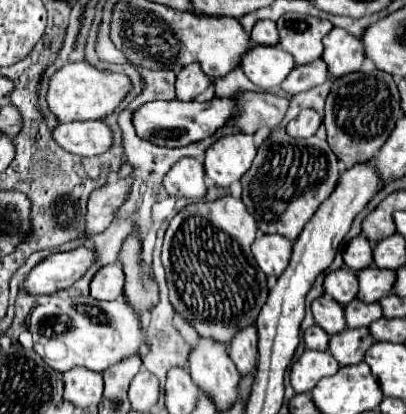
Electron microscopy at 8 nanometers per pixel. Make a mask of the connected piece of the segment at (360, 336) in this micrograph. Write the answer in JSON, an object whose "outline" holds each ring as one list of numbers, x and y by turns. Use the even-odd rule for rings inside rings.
{"outline":[[347,327,329,339,329,351,333,353,333,357,341,367,359,363,371,345,373,345,373,337,367,327,359,327,359,329]]}

